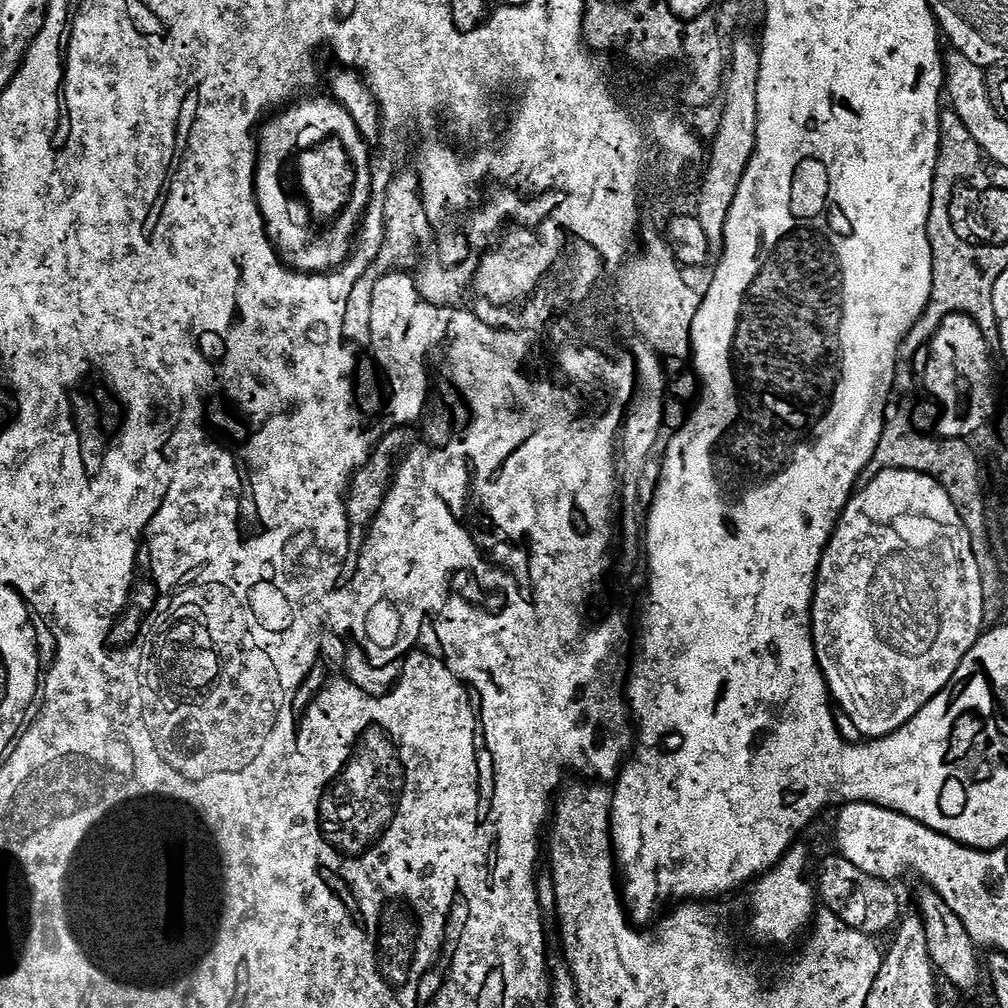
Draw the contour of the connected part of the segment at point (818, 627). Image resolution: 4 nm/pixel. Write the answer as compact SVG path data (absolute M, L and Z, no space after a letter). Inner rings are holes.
M888 468L877 471L873 480L863 488L857 487L848 504L840 511L840 518L836 521L836 529L832 531L820 564L816 567L816 588L812 591L812 645L816 651L816 662L820 672L828 684L831 699L844 707L846 715L852 719L852 724L861 732L864 738L879 738L888 736L902 727L926 702L930 702L950 682L954 670L966 658L977 640L985 631L984 624L984 581L985 577L980 571L980 560L977 549L972 548L970 536L966 527L958 518L958 511L954 508L950 494L932 476L921 472L912 472L904 468Z

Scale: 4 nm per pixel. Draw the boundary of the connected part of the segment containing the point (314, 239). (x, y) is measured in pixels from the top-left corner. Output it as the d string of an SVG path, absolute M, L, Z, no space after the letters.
M331 98L303 100L285 107L259 129L256 200L268 225L268 236L284 263L297 272L319 274L339 268L347 261L372 198L374 164L368 161L369 141L354 126L354 118L350 118L341 104Z

